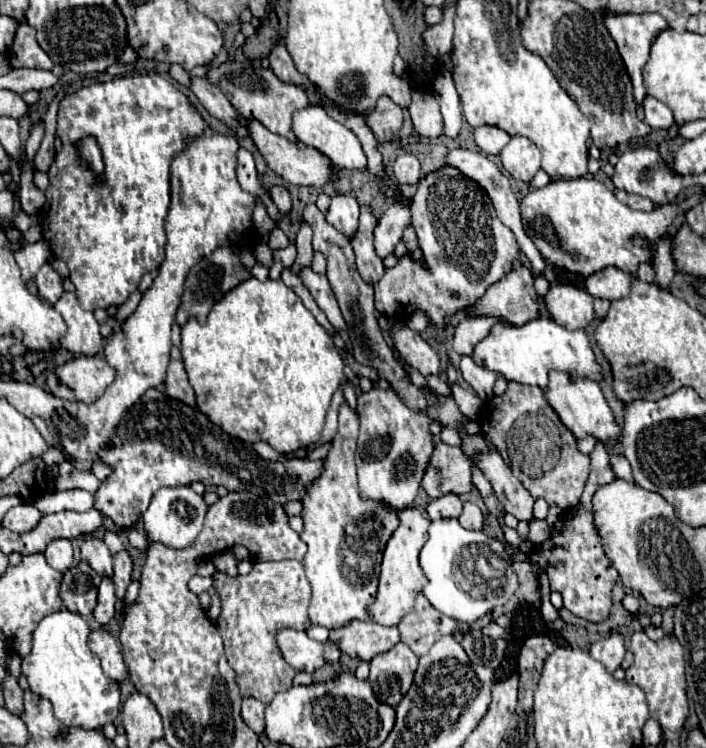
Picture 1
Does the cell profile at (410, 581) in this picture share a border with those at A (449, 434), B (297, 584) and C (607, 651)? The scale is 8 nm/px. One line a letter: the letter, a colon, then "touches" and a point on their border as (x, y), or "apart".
A: apart
B: apart
C: apart

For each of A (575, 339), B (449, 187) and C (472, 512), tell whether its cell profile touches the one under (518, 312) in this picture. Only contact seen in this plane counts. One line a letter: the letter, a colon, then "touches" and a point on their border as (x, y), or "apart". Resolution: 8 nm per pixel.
A: touches (521, 324)
B: touches (494, 284)
C: apart

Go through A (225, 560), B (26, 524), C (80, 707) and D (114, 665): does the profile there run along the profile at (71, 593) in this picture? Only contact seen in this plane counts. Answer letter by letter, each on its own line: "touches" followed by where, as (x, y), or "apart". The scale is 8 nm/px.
A: apart
B: apart
C: touches (74, 612)
D: apart

